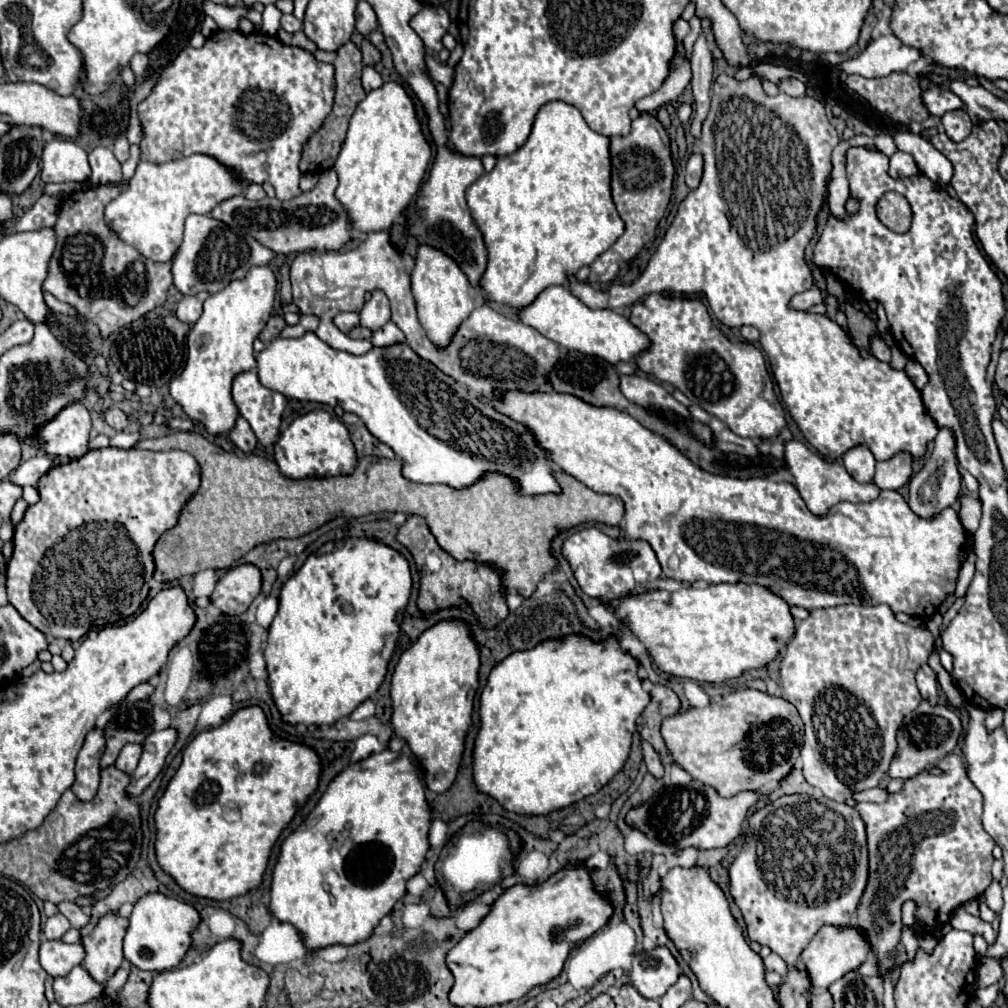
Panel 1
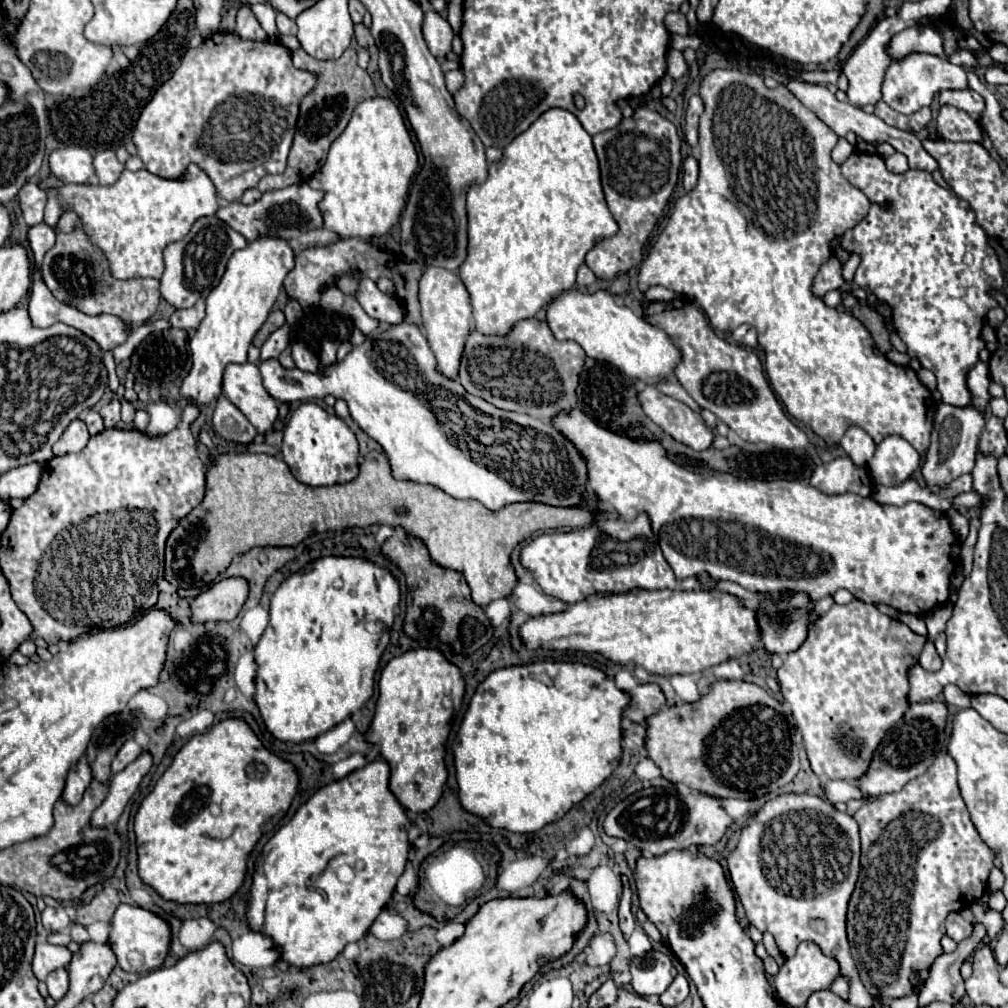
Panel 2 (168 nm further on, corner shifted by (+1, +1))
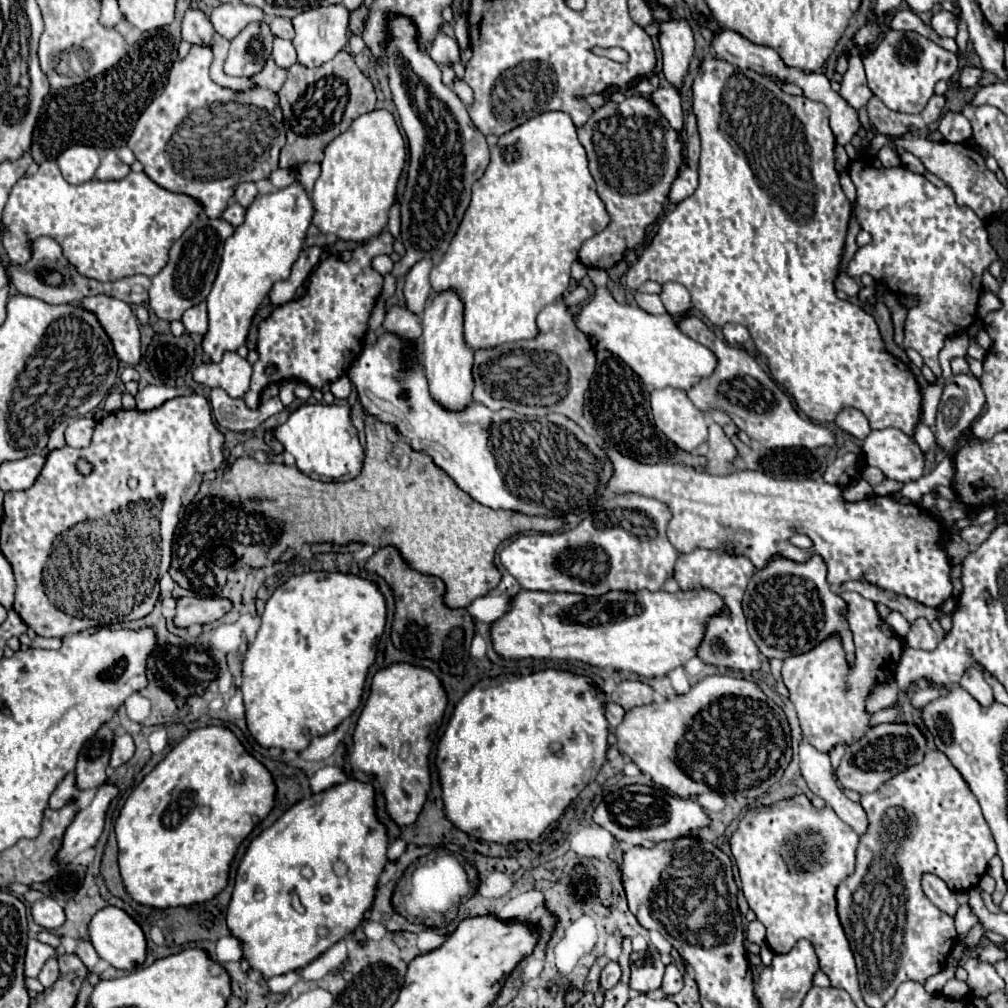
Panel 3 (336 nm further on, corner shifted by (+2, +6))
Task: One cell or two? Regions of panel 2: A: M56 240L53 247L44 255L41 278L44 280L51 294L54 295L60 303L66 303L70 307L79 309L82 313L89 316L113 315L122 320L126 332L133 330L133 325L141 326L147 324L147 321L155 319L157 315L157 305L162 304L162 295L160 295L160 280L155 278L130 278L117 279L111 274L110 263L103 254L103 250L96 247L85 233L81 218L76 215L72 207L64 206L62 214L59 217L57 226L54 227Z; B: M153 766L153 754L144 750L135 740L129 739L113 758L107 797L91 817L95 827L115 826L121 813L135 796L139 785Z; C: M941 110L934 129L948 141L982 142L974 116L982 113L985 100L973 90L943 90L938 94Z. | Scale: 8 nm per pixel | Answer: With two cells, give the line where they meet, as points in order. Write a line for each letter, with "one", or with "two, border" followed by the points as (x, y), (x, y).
A: one
B: two, border (143, 751), (120, 771), (112, 774)
C: two, border (941, 106), (943, 104), (956, 106), (973, 116)

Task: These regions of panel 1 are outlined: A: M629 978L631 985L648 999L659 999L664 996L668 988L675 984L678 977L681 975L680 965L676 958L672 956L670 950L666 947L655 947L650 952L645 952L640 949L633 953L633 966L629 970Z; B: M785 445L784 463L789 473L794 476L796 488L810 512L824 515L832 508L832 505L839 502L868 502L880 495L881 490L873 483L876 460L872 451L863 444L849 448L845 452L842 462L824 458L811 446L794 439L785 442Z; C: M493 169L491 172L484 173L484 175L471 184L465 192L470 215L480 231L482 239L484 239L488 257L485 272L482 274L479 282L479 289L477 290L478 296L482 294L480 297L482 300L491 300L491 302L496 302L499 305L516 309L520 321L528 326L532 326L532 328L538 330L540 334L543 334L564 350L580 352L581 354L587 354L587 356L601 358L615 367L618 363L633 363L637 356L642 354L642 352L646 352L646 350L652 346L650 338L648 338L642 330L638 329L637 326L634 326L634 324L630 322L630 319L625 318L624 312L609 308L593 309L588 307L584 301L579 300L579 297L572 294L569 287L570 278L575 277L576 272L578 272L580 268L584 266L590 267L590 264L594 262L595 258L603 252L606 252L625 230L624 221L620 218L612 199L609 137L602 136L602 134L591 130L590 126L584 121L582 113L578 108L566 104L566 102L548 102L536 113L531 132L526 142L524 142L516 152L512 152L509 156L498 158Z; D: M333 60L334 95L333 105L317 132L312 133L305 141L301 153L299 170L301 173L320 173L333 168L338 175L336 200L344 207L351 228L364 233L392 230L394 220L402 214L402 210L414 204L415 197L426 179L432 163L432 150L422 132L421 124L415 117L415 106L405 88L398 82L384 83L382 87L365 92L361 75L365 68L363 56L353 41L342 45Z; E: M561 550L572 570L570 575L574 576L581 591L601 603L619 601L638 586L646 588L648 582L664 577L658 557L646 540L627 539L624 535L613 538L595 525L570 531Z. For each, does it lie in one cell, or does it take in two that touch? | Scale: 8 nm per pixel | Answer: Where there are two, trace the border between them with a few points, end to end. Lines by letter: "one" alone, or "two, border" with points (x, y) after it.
A: one
B: two, border (842, 462), (845, 469), (855, 479), (861, 482), (872, 483)
C: two, border (568, 285), (548, 285), (529, 304), (517, 310)
D: two, border (367, 93), (356, 105), (349, 118), (345, 136), (332, 164), (333, 167)
E: one

